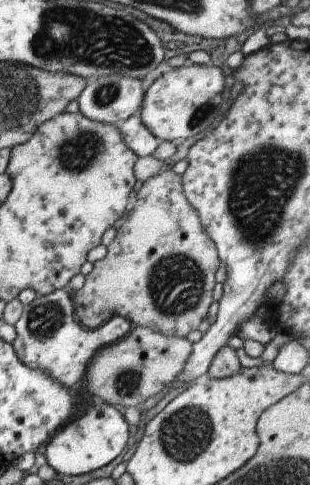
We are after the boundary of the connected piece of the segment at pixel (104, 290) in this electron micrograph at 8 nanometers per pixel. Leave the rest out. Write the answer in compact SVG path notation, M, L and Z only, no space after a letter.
M165 171L159 175L154 175L148 180L141 182L140 189L136 191L136 203L134 209L125 214L116 222L115 235L112 241L105 246L106 254L103 259L94 261L92 263L92 269L84 276L84 282L81 288L75 290L72 295L73 302L73 318L78 321L84 328L97 329L105 322L108 322L112 316L120 316L127 320L132 327L144 327L151 328L152 332L164 334L164 336L177 336L185 337L188 332L196 330L198 324L204 320L206 314L208 314L208 308L212 303L212 288L214 288L214 274L220 264L216 248L212 244L212 240L202 232L200 228L200 220L198 220L198 214L196 210L192 208L192 205L186 198L184 198L184 192L182 192L181 176L174 174L174 172Z

